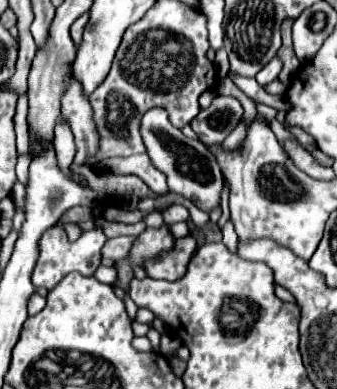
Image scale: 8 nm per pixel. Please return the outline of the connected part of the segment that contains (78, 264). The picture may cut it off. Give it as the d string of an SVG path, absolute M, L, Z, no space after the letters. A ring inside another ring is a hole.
M51 227L49 231L43 233L43 237L39 241L41 253L39 253L39 259L37 259L37 267L33 271L33 285L53 289L65 275L69 275L73 271L77 271L81 275L93 275L95 269L99 267L99 261L101 261L103 243L105 243L105 235L103 235L101 227L95 227L91 231L83 231L77 241L69 241L65 229Z

